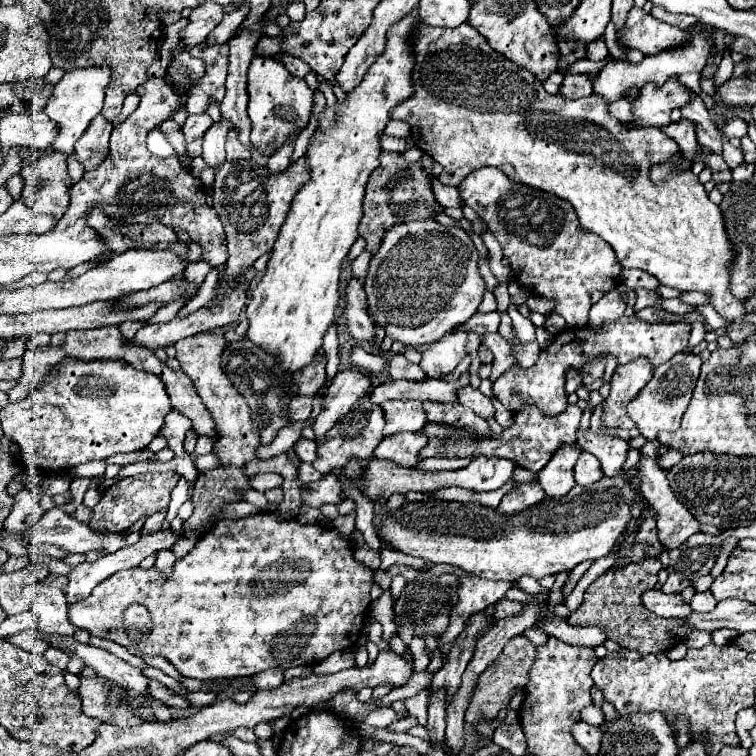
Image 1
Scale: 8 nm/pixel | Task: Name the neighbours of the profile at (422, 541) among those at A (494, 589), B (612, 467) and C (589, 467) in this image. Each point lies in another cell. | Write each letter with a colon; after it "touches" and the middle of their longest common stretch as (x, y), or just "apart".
A: touches (491, 579)
B: touches (613, 476)
C: touches (589, 484)

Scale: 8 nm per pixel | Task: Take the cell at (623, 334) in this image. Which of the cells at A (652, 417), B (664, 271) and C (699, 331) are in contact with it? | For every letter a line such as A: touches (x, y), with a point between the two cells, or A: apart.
A: touches (669, 359)
B: apart
C: touches (689, 335)

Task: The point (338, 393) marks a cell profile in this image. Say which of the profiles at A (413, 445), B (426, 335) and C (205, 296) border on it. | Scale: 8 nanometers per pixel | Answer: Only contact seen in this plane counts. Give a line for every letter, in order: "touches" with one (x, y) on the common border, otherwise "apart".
A: apart
B: apart
C: apart

